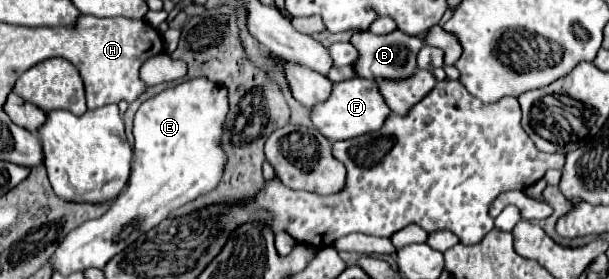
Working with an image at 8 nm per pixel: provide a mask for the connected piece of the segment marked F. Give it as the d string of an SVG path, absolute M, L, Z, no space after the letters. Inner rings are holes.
M353 77L347 81L335 83L331 97L325 103L315 105L311 111L311 119L313 119L315 127L331 141L353 139L353 137L365 135L365 133L379 131L385 125L385 121L389 119L389 115L391 115L391 109L385 103L377 85L363 77Z

